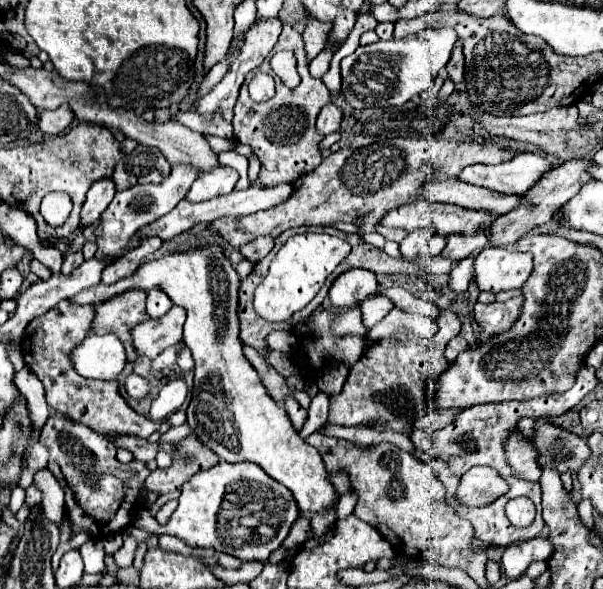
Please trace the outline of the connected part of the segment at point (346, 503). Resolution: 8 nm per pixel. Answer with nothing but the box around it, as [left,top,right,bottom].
[336,489,356,519]

